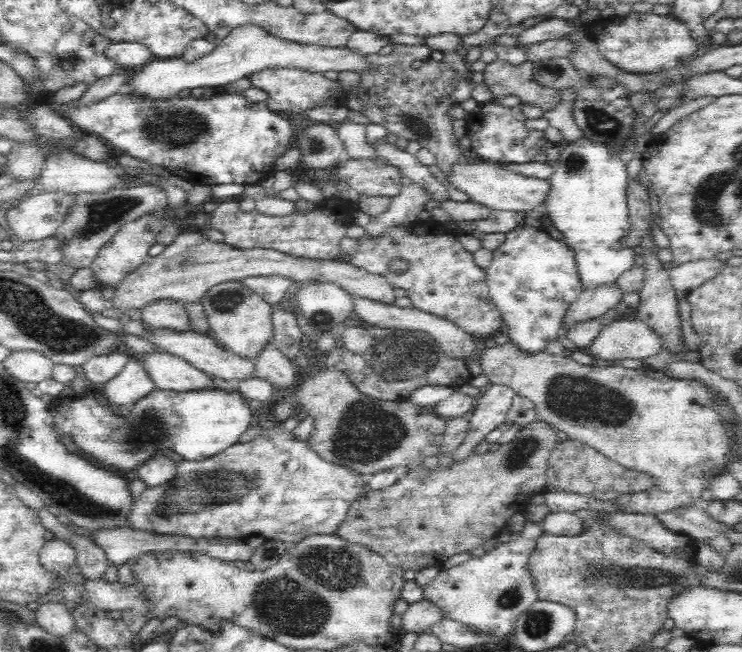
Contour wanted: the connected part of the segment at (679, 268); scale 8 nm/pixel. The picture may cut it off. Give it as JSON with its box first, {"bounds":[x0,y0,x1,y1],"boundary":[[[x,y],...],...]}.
{"bounds":[669,258,725,294],"boundary":[[[714,258],[690,260],[669,268],[669,277],[675,290],[680,294],[688,294],[710,278],[714,278],[725,266],[725,261]]]}

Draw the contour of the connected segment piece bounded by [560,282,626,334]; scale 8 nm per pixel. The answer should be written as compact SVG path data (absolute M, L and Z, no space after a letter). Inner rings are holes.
M615 282L585 288L568 307L560 334L564 334L570 324L604 316L606 312L614 309L625 293Z

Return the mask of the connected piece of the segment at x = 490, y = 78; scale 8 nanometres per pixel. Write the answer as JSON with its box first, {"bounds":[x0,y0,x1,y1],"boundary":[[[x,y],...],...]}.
{"bounds":[483,59,561,112],"boundary":[[[497,59],[487,64],[483,71],[485,83],[495,97],[518,96],[523,104],[538,106],[544,112],[552,110],[560,102],[561,93],[542,86],[532,73],[533,63],[524,61],[510,65]]]}

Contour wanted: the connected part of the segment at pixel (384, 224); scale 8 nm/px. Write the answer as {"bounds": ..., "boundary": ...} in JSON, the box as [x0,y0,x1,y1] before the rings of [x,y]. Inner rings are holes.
{"bounds":[350,182,434,236],"boundary":[[[412,182],[391,200],[384,214],[370,216],[357,208],[350,212],[350,224],[362,226],[371,236],[380,236],[386,228],[408,226],[417,222],[418,214],[432,199],[434,199],[433,196],[423,186]]]}

